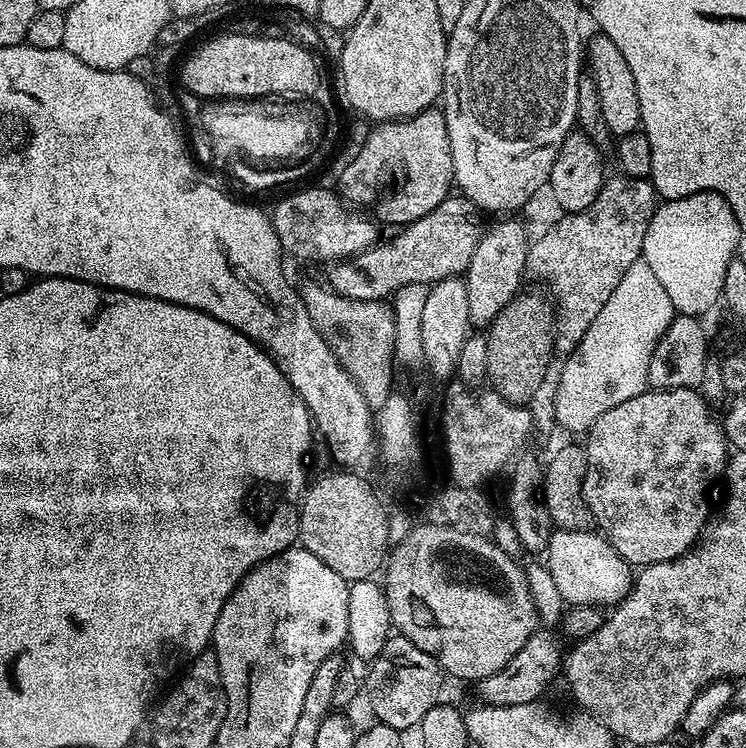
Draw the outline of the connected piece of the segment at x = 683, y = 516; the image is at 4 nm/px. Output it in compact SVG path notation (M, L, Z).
M658 388L655 390L646 390L642 394L638 394L634 398L629 398L627 402L621 402L619 406L610 406L610 410L606 410L606 414L602 414L602 418L598 418L598 422L594 422L594 426L589 428L586 433L586 439L588 439L588 444L583 445L584 453L586 454L586 474L584 475L584 497L588 503L588 509L592 511L592 518L595 527L599 529L603 535L607 536L611 540L614 550L618 550L618 554L622 559L627 562L629 566L647 566L649 564L657 564L658 562L666 562L667 560L675 560L678 556L685 556L688 551L696 547L706 525L710 520L710 512L708 516L708 484L712 484L717 479L718 481L724 475L724 469L728 466L728 461L730 459L730 445L727 438L724 436L724 425L719 419L716 420L712 417L713 410L710 407L709 402L705 400L699 391L694 388Z

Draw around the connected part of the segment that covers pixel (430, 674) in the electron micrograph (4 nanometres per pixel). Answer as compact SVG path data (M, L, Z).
M389 636L386 646L382 646L382 654L378 654L366 668L366 696L372 707L375 719L381 724L397 730L415 729L426 718L426 710L430 710L441 699L440 687L446 681L445 673L439 662L426 650L418 650L414 642L404 636Z

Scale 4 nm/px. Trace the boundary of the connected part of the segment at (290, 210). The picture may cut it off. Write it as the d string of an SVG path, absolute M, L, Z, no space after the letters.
M306 188L282 199L274 210L271 209L270 219L280 247L287 255L335 262L356 256L379 239L380 233L376 230L375 221L362 215L344 205L343 199L333 189Z

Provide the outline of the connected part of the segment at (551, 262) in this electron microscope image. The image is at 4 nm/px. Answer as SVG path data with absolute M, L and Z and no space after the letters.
M623 174L605 179L598 198L581 212L565 214L542 238L531 241L526 258L527 275L548 280L556 314L555 331L575 342L590 330L598 310L606 306L630 262L641 259L648 220L658 207L651 179L639 180Z

